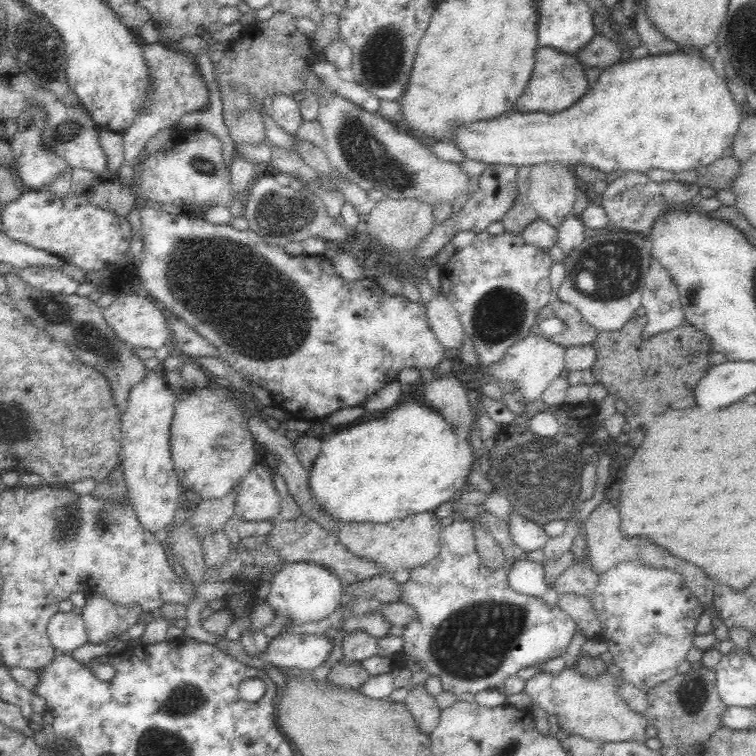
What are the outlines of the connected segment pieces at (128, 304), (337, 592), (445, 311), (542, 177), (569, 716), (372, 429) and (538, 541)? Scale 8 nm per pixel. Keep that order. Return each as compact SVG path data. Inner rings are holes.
M118 294L118 300L114 300L103 309L103 317L106 323L112 327L116 337L126 343L129 348L153 348L158 350L162 346L169 345L170 327L168 326L168 310L162 310L160 304L154 304L148 300L148 296L138 294Z
M296 562L278 567L278 572L270 582L270 592L264 601L272 607L275 616L290 619L300 625L306 622L318 622L331 616L341 604L343 588L340 578L326 567Z
M441 293L433 296L427 303L426 312L430 329L436 335L437 341L446 347L447 355L456 358L465 335L456 309Z
M536 164L531 167L529 199L539 219L560 232L576 202L578 180L562 164Z
M564 666L558 674L539 670L526 679L523 691L532 699L531 705L540 706L548 715L556 715L557 725L568 735L604 742L635 740L644 743L647 739L644 729L648 719L633 712L617 692L619 678L604 672L600 676L586 676L574 667Z
M404 402L321 441L320 454L308 470L308 487L316 501L316 509L330 515L338 526L366 521L384 524L416 513L434 512L440 504L451 501L466 482L470 468L472 449L468 440L456 435L450 423L430 406Z
M513 509L510 510L506 523L508 523L508 531L514 544L527 553L542 549L549 539L543 527L525 519Z

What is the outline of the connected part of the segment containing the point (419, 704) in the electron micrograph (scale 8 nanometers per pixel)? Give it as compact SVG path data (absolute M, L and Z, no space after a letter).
M418 685L416 689L409 691L404 704L416 721L418 731L430 736L439 723L441 711L437 701L429 696L424 685Z

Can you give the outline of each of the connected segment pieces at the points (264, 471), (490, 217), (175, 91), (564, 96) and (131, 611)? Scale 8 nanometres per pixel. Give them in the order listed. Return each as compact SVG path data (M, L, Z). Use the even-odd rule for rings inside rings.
M256 461L240 482L235 502L235 516L246 522L269 521L279 518L280 493L274 486L270 468Z
M487 165L486 171L478 177L478 189L466 200L462 209L455 216L451 216L450 220L446 220L442 226L435 226L434 230L415 250L416 256L423 260L432 258L457 233L472 230L478 234L485 231L491 223L501 221L506 212L510 210L510 206L514 206L514 198L518 194L518 185L516 185L518 168L518 166L508 165Z
M161 43L146 45L142 49L149 68L152 86L148 90L148 108L138 116L138 120L121 134L123 138L124 159L118 171L122 184L136 186L137 166L144 157L147 142L165 129L179 126L180 118L188 112L199 111L209 102L208 88L202 77L197 58L183 50L166 49Z
M538 47L534 52L534 66L530 81L524 93L515 103L522 113L548 112L555 114L570 109L590 89L583 64L574 55L552 49Z
M98 593L89 594L86 599L80 616L90 644L118 639L137 624L142 612L138 606L118 605Z

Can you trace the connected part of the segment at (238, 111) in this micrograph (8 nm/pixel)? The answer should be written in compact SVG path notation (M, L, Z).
M275 12L268 20L245 21L241 32L235 41L228 43L221 60L213 64L213 74L222 93L223 120L232 141L235 145L262 144L261 142L266 142L266 125L262 110L270 109L274 96L278 94L292 98L295 93L308 91L305 76L316 64L316 55L310 49L312 47L312 42L308 39L310 37L298 30L296 18L286 12Z

